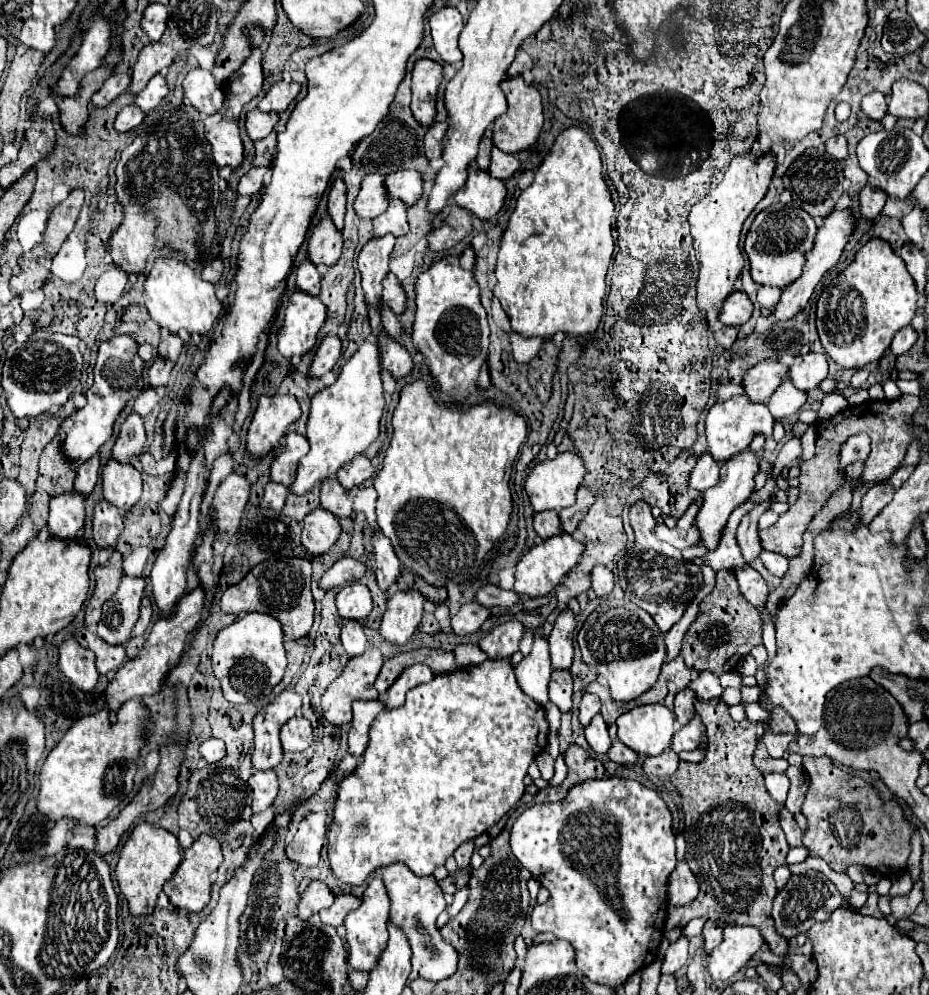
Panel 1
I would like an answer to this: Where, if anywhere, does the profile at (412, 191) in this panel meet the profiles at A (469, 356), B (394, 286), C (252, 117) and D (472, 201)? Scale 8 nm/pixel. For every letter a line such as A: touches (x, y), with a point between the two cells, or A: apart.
A: apart
B: apart
C: apart
D: apart

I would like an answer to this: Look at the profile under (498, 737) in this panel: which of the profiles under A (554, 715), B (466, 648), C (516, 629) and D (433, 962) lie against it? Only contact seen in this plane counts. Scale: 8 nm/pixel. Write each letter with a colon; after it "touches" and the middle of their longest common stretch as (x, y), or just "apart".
A: touches (546, 718)
B: touches (474, 664)
C: touches (498, 658)
D: touches (405, 865)

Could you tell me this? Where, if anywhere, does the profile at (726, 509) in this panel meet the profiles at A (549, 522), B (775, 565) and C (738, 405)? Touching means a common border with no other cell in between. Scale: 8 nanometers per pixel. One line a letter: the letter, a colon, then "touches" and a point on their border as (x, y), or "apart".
A: apart
B: apart
C: touches (733, 454)

